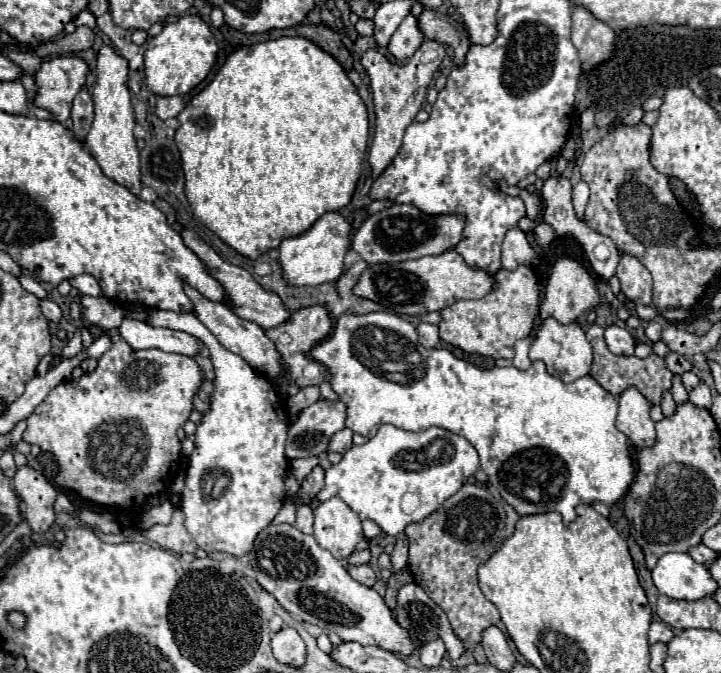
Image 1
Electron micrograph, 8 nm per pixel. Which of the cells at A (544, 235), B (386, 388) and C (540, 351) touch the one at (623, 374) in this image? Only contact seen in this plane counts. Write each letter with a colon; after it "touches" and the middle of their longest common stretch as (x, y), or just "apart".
A: apart
B: touches (601, 386)
C: touches (592, 351)

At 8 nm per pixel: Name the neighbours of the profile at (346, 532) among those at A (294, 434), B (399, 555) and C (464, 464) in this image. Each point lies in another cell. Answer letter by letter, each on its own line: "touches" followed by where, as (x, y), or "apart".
A: apart
B: apart
C: touches (346, 504)

